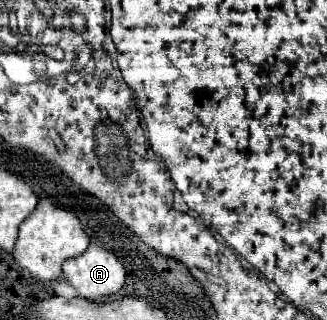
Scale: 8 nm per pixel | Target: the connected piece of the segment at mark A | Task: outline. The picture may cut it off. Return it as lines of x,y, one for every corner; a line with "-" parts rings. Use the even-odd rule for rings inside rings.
91,241
83,255
63,263
63,275
81,297
99,301
121,291
127,271
115,253

